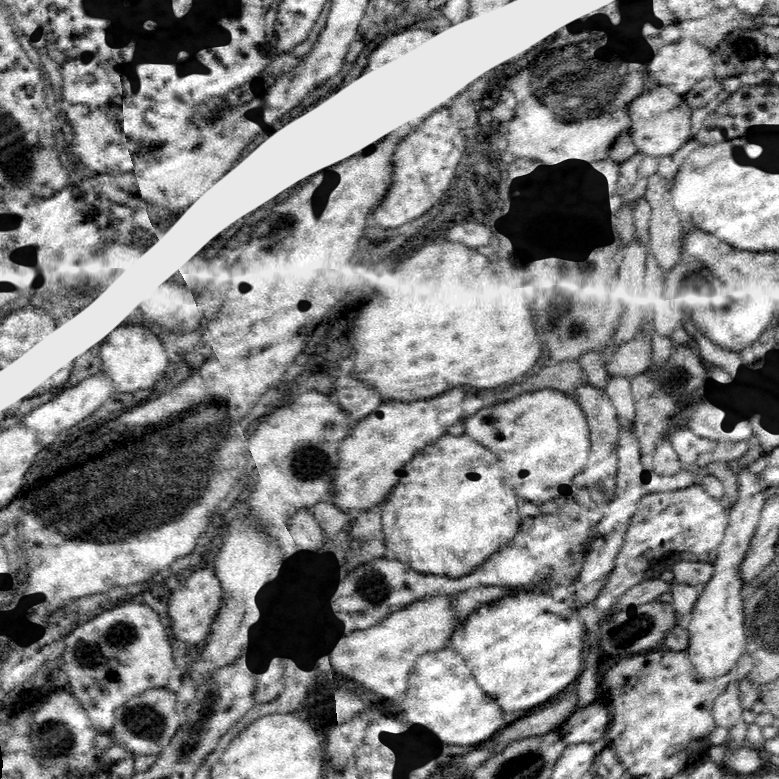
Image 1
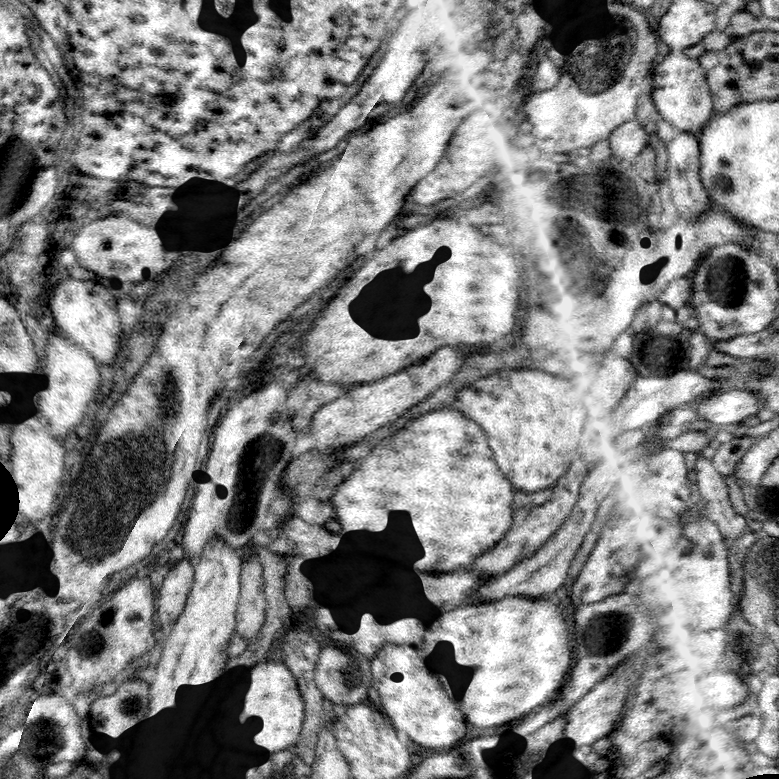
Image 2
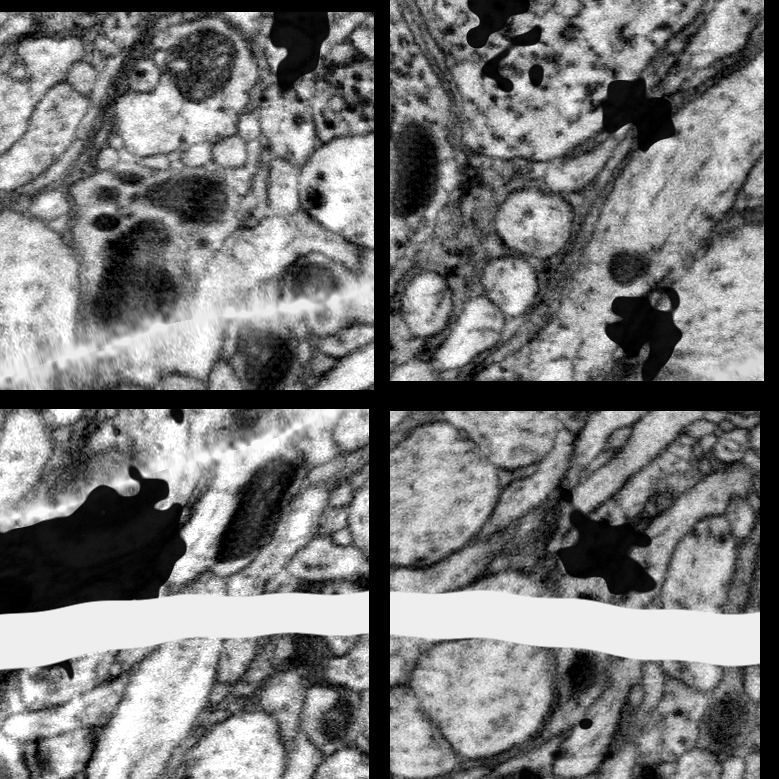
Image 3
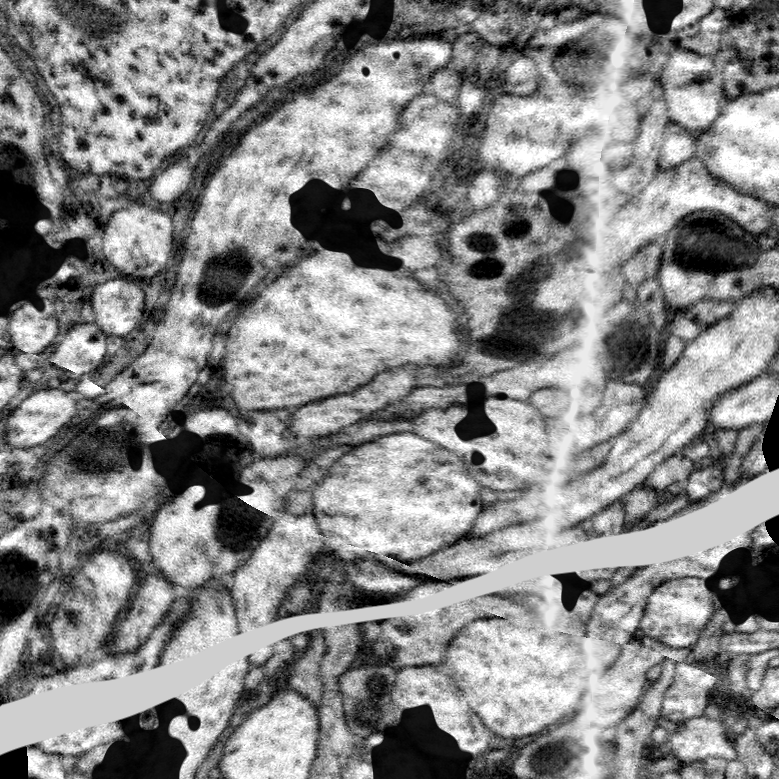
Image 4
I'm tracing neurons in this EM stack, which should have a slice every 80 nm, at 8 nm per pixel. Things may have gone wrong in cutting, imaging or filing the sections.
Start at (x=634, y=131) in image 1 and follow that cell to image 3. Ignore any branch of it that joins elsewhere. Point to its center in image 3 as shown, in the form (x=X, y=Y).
(x=290, y=125)

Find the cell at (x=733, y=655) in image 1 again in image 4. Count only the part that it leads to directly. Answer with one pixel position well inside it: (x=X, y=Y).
(x=679, y=608)

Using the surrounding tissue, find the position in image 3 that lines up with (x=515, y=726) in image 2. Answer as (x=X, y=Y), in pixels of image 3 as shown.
(x=501, y=754)

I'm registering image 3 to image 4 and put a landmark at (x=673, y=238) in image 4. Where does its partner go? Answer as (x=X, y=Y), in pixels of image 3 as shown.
(x=293, y=274)

